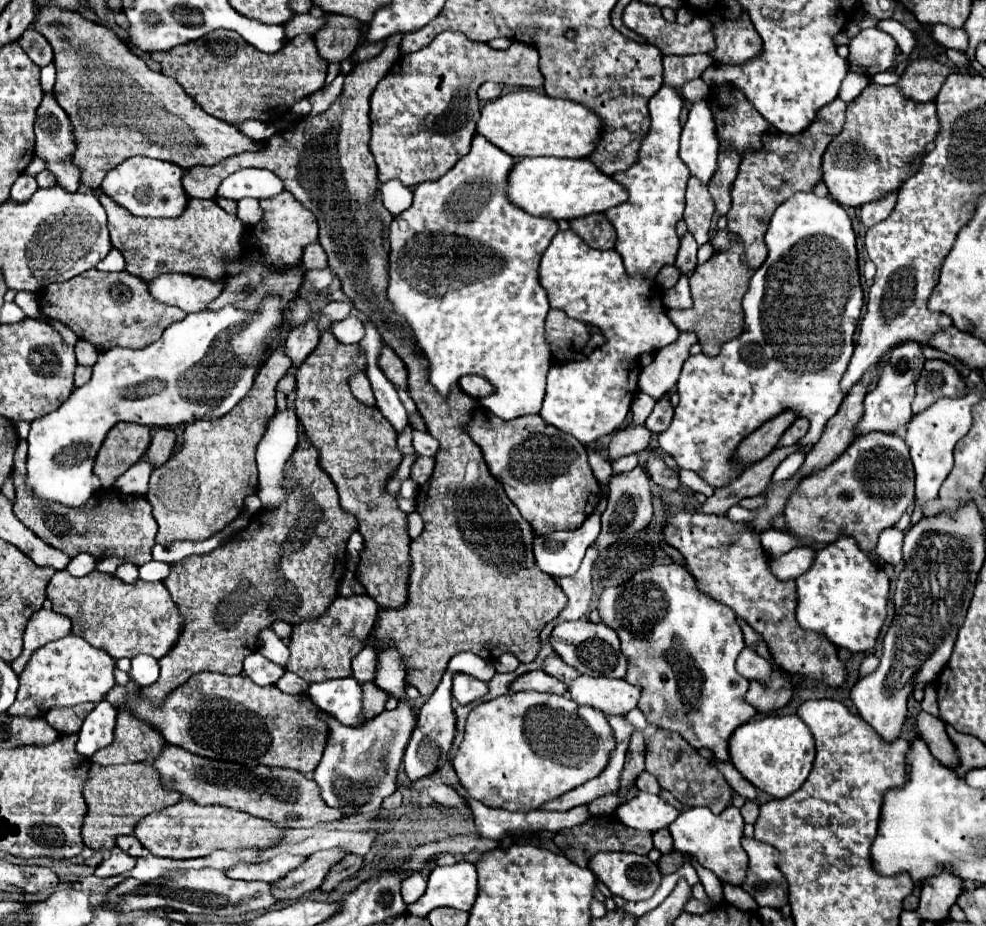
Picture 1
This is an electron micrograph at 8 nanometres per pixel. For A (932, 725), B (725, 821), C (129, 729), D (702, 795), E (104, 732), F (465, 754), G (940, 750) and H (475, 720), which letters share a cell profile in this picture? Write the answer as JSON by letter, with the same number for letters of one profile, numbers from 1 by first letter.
{"A":1,"B":2,"C":3,"D":4,"E":5,"F":6,"G":1,"H":6}

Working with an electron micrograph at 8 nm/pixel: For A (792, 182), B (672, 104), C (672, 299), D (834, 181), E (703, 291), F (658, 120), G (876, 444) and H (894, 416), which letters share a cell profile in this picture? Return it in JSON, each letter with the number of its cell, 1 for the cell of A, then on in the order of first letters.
{"A":1,"B":2,"C":3,"D":4,"E":5,"F":2,"G":6,"H":7}

